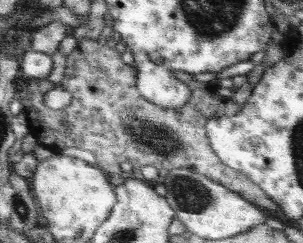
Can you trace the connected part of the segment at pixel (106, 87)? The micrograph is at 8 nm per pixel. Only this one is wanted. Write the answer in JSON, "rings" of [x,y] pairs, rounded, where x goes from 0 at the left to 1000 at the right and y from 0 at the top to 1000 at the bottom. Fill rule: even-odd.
{"rings":[[[267,160],[221,230],[211,325],[198,346],[145,321],[99,337],[83,325],[53,354],[53,403],[66,420],[83,407],[106,432],[79,465],[96,502],[96,551],[129,576],[125,593],[188,630],[231,601],[294,617],[314,642],[320,683],[366,720],[376,761],[426,733],[469,733],[459,708],[469,683],[502,679],[521,695],[518,737],[482,741],[502,745],[502,765],[541,749],[568,695],[614,687],[736,753],[752,782],[779,786],[861,860],[904,864],[917,889],[937,877],[815,720],[739,671],[683,568],[686,494],[706,477],[772,477],[799,449],[762,387],[703,346],[660,342],[607,296],[594,305],[594,333],[630,370],[634,399],[601,444],[541,444],[465,399],[449,358],[449,276],[409,263],[399,193],[330,185],[317,160]],[[185,354],[224,370],[234,391],[234,428],[205,453],[145,432],[145,395]],[[409,667],[436,683],[429,708],[409,708],[396,687]]]}

